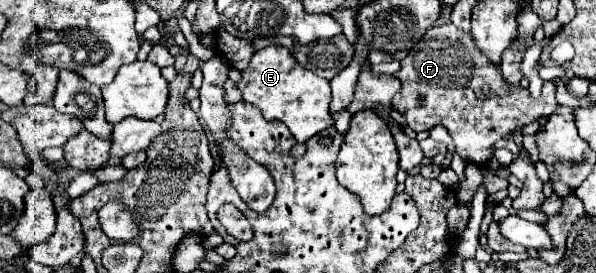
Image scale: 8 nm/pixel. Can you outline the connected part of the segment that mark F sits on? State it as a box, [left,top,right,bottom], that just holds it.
[391,22,559,166]

